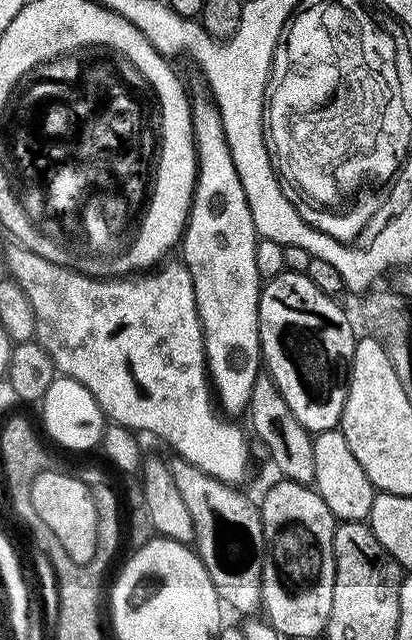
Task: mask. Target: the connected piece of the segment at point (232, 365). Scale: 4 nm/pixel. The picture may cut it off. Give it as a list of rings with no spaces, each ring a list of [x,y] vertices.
[[[207,89],[191,93],[190,113],[192,146],[197,150],[198,172],[194,184],[193,202],[180,244],[180,256],[192,276],[193,293],[196,296],[197,316],[201,320],[205,342],[207,375],[216,393],[221,411],[232,418],[242,416],[258,375],[262,372],[262,347],[259,342],[259,294],[262,277],[256,267],[255,246],[258,241],[258,224],[252,205],[244,194],[239,172],[234,168],[227,146],[225,130],[219,108]]]

